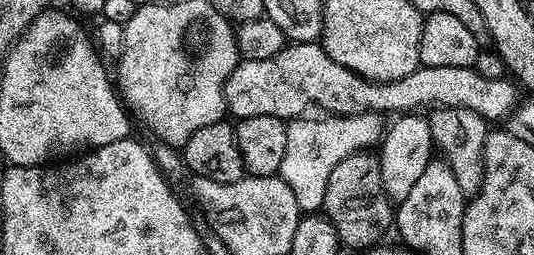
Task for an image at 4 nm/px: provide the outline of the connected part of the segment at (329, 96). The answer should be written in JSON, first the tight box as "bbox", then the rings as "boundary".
{"bbox":[222,42,516,120],"boundary":[[[295,42],[287,44],[276,56],[268,60],[242,60],[228,76],[228,80],[222,89],[222,95],[226,101],[226,108],[235,119],[247,118],[248,116],[276,116],[283,120],[293,120],[305,115],[306,110],[315,102],[319,111],[339,114],[360,114],[368,112],[387,112],[386,110],[398,110],[394,112],[414,112],[418,106],[425,108],[455,108],[459,110],[471,110],[481,118],[493,120],[503,119],[509,115],[516,104],[514,98],[515,83],[509,77],[500,80],[487,80],[480,76],[469,66],[464,68],[432,68],[431,66],[419,65],[417,70],[412,71],[395,82],[369,82],[367,78],[361,78],[359,74],[353,74],[348,68],[336,64],[332,56],[326,54],[326,50],[318,42]]]}

